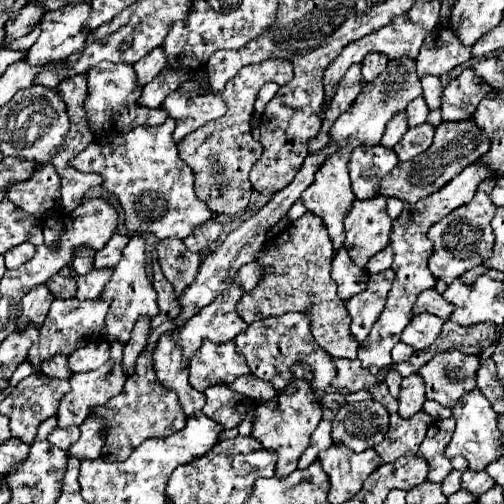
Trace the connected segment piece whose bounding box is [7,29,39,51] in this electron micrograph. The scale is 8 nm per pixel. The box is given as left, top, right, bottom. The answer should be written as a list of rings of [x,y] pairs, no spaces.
[[[35,29],[33,33],[21,37],[21,39],[13,39],[11,43],[7,43],[7,49],[11,51],[27,51],[31,47],[31,43],[35,43],[35,39],[39,37],[39,29]]]

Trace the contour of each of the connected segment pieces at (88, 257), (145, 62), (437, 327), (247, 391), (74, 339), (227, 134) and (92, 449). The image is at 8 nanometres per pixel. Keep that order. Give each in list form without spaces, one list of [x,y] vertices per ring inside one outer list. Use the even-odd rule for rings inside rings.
[[[89,247],[75,251],[75,261],[71,263],[73,271],[77,275],[87,275],[87,271],[93,271],[93,255],[95,251],[91,251]]]
[[[155,49],[149,55],[145,55],[143,59],[139,59],[135,63],[135,73],[137,73],[137,83],[139,87],[147,85],[151,79],[155,79],[159,75],[159,71],[165,67],[165,53],[163,49]]]
[[[421,313],[421,315],[415,315],[411,319],[411,323],[405,327],[403,335],[401,335],[401,341],[411,345],[413,349],[427,349],[441,333],[441,327],[443,327],[443,319],[431,315],[431,313]]]
[[[253,373],[241,375],[239,379],[235,379],[235,383],[219,383],[219,385],[231,387],[233,391],[239,391],[241,395],[247,395],[247,399],[257,401],[257,403],[271,401],[277,395],[277,391],[273,389],[273,385],[269,381],[263,381],[263,379],[255,377]]]
[[[75,297],[73,299],[55,299],[51,303],[49,315],[41,327],[41,339],[39,339],[39,343],[35,343],[29,349],[29,355],[27,355],[27,359],[33,363],[35,371],[39,371],[39,363],[43,359],[49,359],[57,353],[69,357],[79,347],[83,347],[91,341],[99,341],[103,335],[103,323],[105,323],[107,311],[109,311],[109,303],[105,303],[105,299],[91,299],[91,301],[79,301]]]
[[[273,58],[243,67],[231,81],[227,81],[225,89],[217,93],[223,95],[227,113],[211,123],[205,123],[179,143],[179,157],[195,171],[195,191],[199,199],[207,201],[213,213],[233,215],[247,207],[253,189],[249,181],[249,171],[261,157],[261,143],[251,137],[253,103],[261,85],[269,82],[285,85],[292,78],[293,67],[286,59]]]
[[[87,419],[87,423],[79,427],[81,429],[79,441],[67,449],[67,455],[77,457],[77,459],[97,459],[103,447],[101,427],[103,427],[101,419]]]

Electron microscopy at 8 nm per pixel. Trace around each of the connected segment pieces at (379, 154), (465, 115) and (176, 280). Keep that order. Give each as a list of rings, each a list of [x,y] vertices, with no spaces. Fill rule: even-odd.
[[[375,145],[369,149],[357,149],[351,153],[351,183],[357,199],[373,199],[379,193],[383,177],[399,163],[393,149]]]
[[[465,69],[443,89],[443,121],[467,121],[473,117],[475,107],[493,89],[475,75],[473,69]]]
[[[163,239],[157,245],[159,265],[165,279],[175,287],[175,295],[179,297],[195,279],[201,267],[201,255],[189,251],[181,239]]]

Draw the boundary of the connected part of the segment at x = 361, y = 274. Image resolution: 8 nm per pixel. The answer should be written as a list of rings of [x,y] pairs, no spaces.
[[[341,247],[333,259],[333,269],[331,269],[331,277],[335,279],[337,287],[339,287],[339,297],[345,301],[357,293],[361,293],[365,289],[365,271],[355,267],[347,255],[347,249]]]

